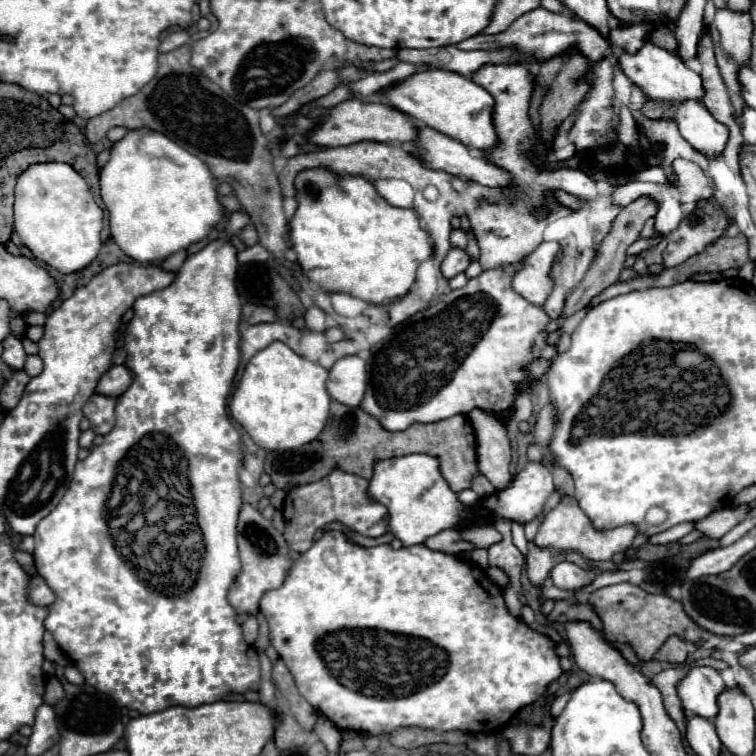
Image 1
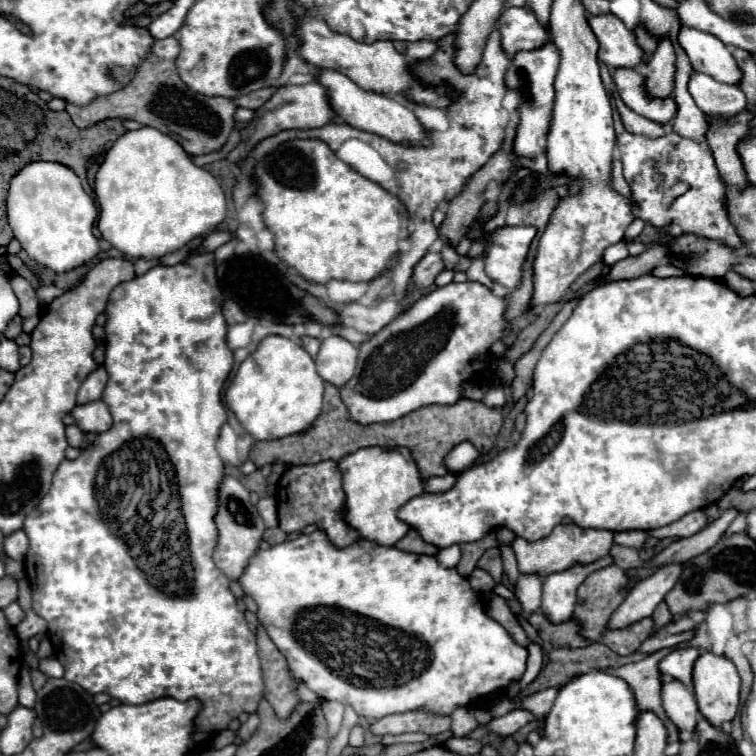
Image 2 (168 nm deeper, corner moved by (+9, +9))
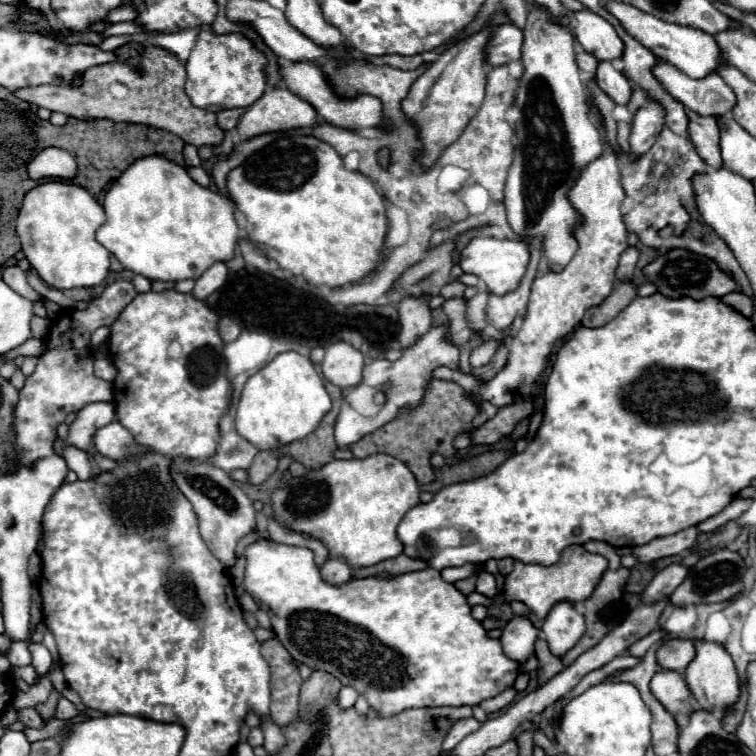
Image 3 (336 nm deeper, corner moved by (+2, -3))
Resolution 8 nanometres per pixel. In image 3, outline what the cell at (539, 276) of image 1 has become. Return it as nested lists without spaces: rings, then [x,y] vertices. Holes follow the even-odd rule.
[[[473,238],[459,256],[459,266],[463,272],[475,274],[485,282],[491,294],[507,294],[515,290],[525,274],[529,262],[529,250],[523,240],[497,240],[497,238]]]

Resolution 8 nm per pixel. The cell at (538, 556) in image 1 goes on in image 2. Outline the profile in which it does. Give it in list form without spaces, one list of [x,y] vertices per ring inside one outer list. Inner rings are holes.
[[[520,574],[516,588],[514,588],[518,602],[524,608],[524,614],[540,610],[540,596],[542,596],[542,576],[538,574]]]

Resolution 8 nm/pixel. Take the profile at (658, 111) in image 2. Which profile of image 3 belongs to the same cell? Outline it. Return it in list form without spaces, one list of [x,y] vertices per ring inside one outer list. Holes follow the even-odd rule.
[[[599,62],[595,82],[609,98],[613,98],[613,102],[623,104],[623,106],[629,102],[631,98],[629,80],[623,76],[623,72],[615,70],[609,62]]]

